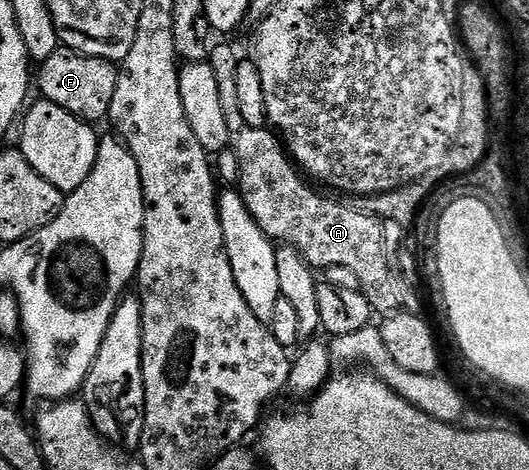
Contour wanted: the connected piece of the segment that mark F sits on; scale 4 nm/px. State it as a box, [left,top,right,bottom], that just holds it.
[35,47,118,123]

